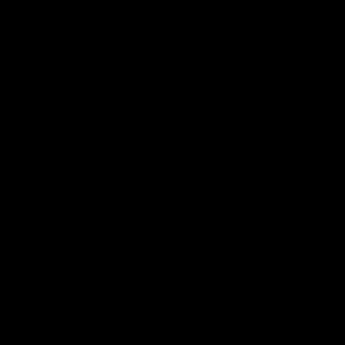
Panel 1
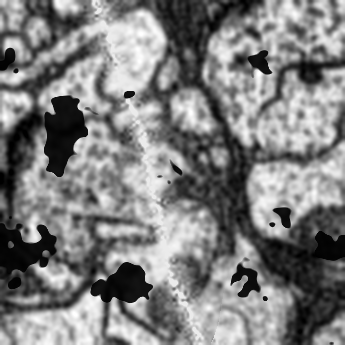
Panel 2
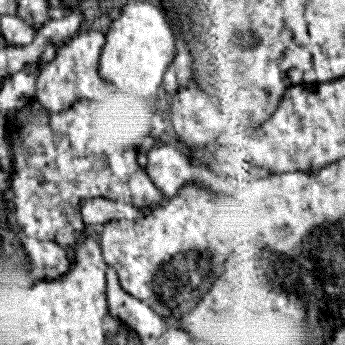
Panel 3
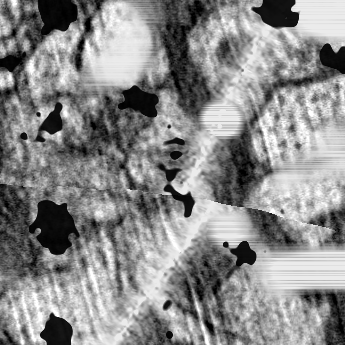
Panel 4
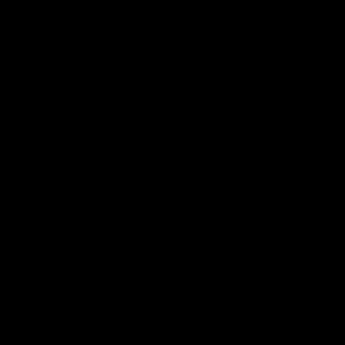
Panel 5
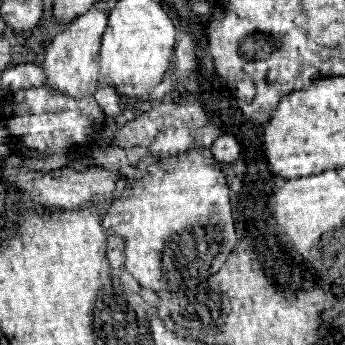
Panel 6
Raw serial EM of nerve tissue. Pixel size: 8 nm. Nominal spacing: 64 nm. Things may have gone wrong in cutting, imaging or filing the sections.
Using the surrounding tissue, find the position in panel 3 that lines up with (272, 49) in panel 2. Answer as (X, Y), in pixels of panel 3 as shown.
(272, 65)

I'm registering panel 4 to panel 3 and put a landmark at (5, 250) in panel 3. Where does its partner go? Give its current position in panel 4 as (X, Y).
(16, 251)

